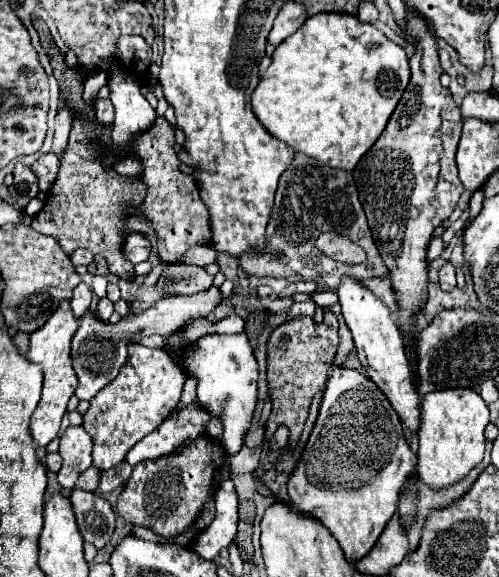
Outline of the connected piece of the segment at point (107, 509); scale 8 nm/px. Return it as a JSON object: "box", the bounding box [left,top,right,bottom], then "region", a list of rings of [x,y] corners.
{"box":[71,490,115,550],"region":[[[73,490],[71,504],[83,540],[93,544],[97,550],[103,550],[115,532],[115,514],[109,500],[95,492]]]}

